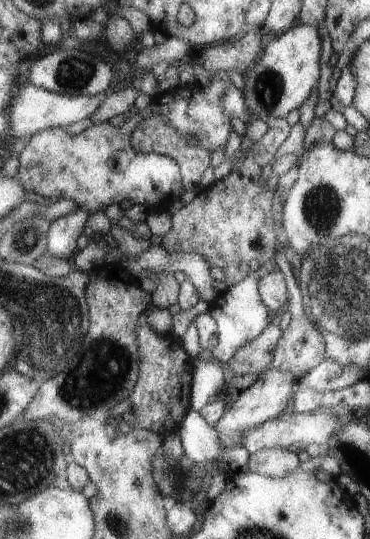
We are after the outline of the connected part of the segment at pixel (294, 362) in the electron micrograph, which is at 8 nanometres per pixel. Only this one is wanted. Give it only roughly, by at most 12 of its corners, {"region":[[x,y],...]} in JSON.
{"region":[[275,252],[288,280],[292,320],[269,369],[299,380],[326,359],[326,340],[311,320],[305,293],[287,262]]}

